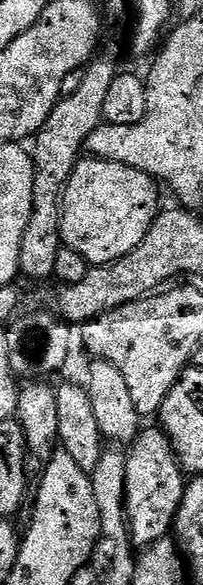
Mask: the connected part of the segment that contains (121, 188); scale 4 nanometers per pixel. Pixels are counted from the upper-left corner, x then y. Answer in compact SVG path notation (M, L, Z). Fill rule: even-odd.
M82 158L77 161L61 202L61 243L83 254L91 266L113 264L131 254L157 217L158 181L126 164Z

